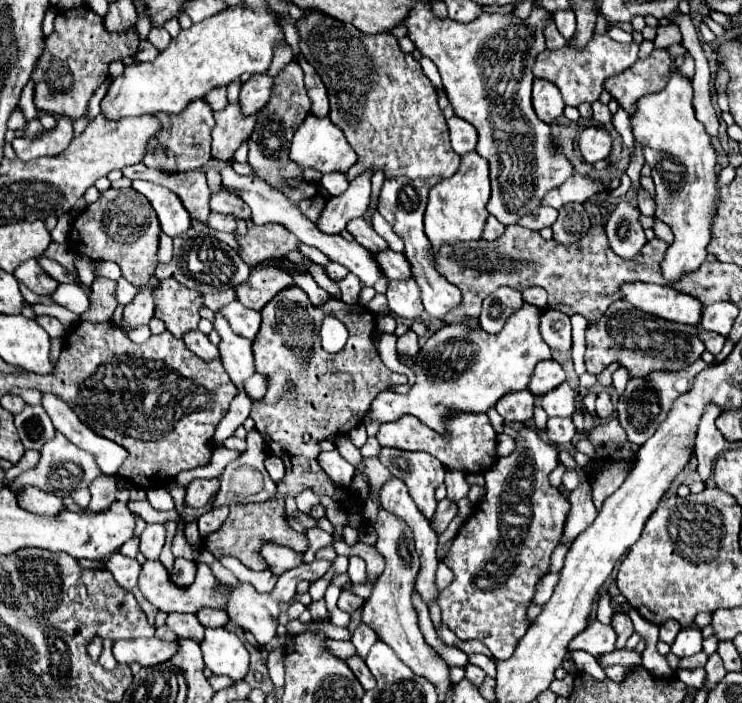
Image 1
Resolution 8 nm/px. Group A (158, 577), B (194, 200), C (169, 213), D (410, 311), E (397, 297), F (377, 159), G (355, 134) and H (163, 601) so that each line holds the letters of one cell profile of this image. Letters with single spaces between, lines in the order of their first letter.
A H
B
C
D E
F G

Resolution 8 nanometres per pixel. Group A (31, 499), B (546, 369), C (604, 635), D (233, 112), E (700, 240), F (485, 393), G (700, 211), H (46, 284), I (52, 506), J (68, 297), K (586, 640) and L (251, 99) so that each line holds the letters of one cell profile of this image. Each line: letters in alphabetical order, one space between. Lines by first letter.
A I
B
C K
D
E G
F
H
J
L

